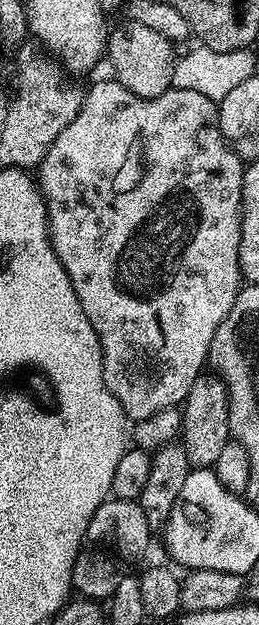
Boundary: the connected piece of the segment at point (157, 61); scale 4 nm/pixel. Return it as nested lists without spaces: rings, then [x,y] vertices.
[[[135,18],[128,24],[119,24],[116,28],[114,25],[110,29],[105,56],[108,61],[111,59],[114,79],[119,81],[121,87],[143,100],[152,100],[172,91],[177,52],[171,48],[174,48],[172,41],[144,24],[142,19]]]

